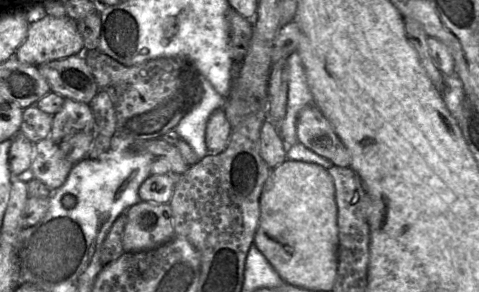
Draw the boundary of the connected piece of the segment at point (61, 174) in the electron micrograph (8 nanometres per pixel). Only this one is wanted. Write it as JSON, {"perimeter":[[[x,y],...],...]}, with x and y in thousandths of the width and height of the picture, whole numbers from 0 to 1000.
{"perimeter":[[[104,469],[71,493],[69,548],[61,603],[67,603],[102,647],[117,651],[140,610],[152,562],[140,548],[123,493]]]}

